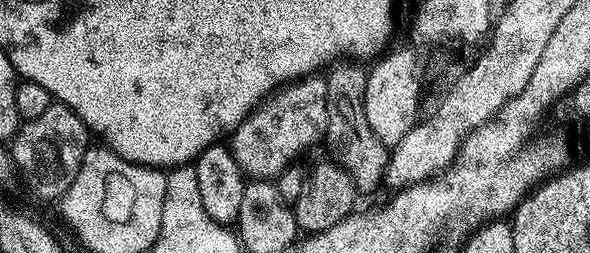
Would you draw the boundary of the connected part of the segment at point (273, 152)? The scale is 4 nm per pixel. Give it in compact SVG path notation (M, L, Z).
M309 75L301 77L273 92L271 96L260 102L252 114L230 137L230 148L240 168L252 179L275 179L283 169L297 160L299 153L307 151L311 145L323 142L328 136L328 82L323 76Z

